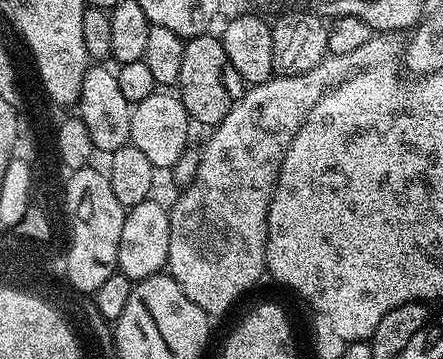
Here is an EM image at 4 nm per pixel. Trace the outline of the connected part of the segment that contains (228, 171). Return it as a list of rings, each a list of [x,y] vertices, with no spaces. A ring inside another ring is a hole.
[[[373,34],[370,42],[366,42],[362,47],[347,54],[334,54],[330,57],[330,62],[325,62],[321,64],[320,67],[315,68],[310,76],[299,76],[298,78],[290,78],[289,80],[272,78],[267,82],[260,82],[255,86],[249,87],[244,95],[241,96],[239,102],[226,114],[226,118],[222,118],[218,123],[209,127],[208,136],[205,137],[203,143],[200,144],[200,157],[198,158],[196,169],[187,177],[186,183],[188,183],[188,185],[186,185],[181,192],[173,194],[172,201],[167,201],[164,210],[166,214],[166,271],[170,278],[174,278],[178,290],[182,290],[182,294],[186,294],[186,298],[190,298],[190,302],[194,302],[194,306],[198,306],[206,314],[220,312],[223,308],[230,307],[243,292],[250,291],[259,280],[262,280],[264,276],[264,243],[266,242],[266,206],[270,202],[270,194],[272,193],[274,178],[278,170],[278,158],[282,158],[282,150],[286,150],[286,146],[290,146],[290,138],[294,138],[294,134],[298,130],[298,126],[302,122],[306,110],[312,105],[321,92],[327,92],[331,87],[337,88],[338,86],[342,86],[342,82],[346,82],[354,74],[364,72],[367,68],[387,65],[389,63],[388,59],[390,59],[395,52],[397,55],[397,53],[401,51],[401,48],[402,40],[399,35]]]

